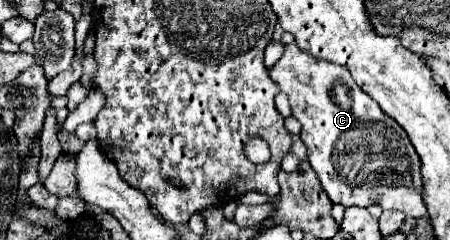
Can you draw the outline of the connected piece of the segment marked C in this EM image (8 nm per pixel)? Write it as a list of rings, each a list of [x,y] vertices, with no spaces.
[[[292,42],[270,70],[270,78],[288,94],[292,114],[302,124],[300,138],[308,148],[308,162],[332,202],[346,208],[378,204],[412,218],[428,216],[426,202],[420,198],[422,172],[414,146],[396,120],[390,120],[366,92],[354,86],[346,68],[318,64]]]

